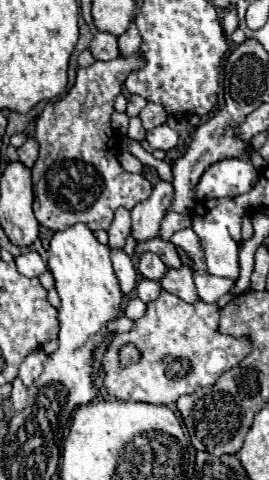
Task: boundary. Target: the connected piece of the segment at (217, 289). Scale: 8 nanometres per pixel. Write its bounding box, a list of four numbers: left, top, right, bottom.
[194,272,232,304]

